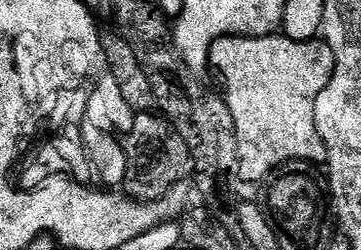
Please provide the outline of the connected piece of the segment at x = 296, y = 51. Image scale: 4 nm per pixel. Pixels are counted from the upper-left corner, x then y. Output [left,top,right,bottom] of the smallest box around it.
[209,35,334,182]

